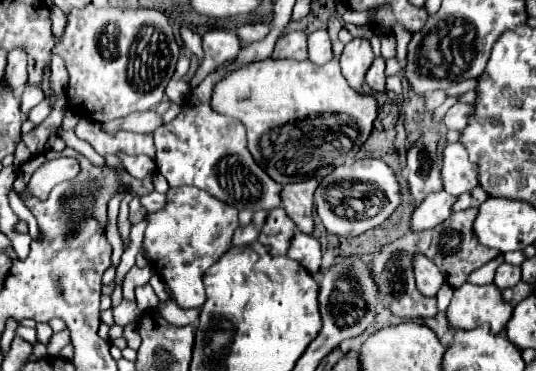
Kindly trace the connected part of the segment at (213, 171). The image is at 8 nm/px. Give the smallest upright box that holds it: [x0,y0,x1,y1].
[155,72,283,210]

